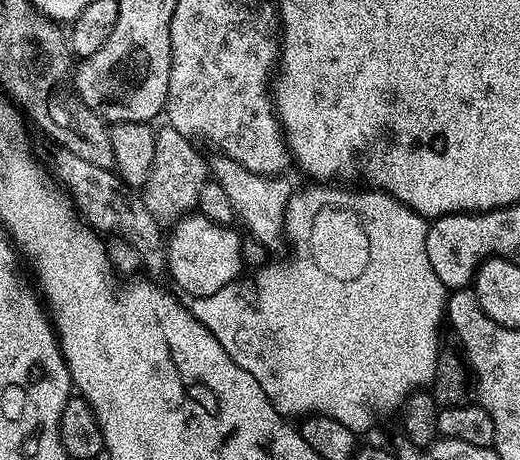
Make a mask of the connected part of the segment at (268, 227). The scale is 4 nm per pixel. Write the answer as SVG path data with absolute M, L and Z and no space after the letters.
M221 155L211 156L208 161L208 173L213 180L224 187L228 199L232 199L237 220L246 224L246 229L262 245L274 249L284 241L286 227L286 204L292 192L290 181L286 175L278 175L271 179L261 173L248 171L240 163Z

